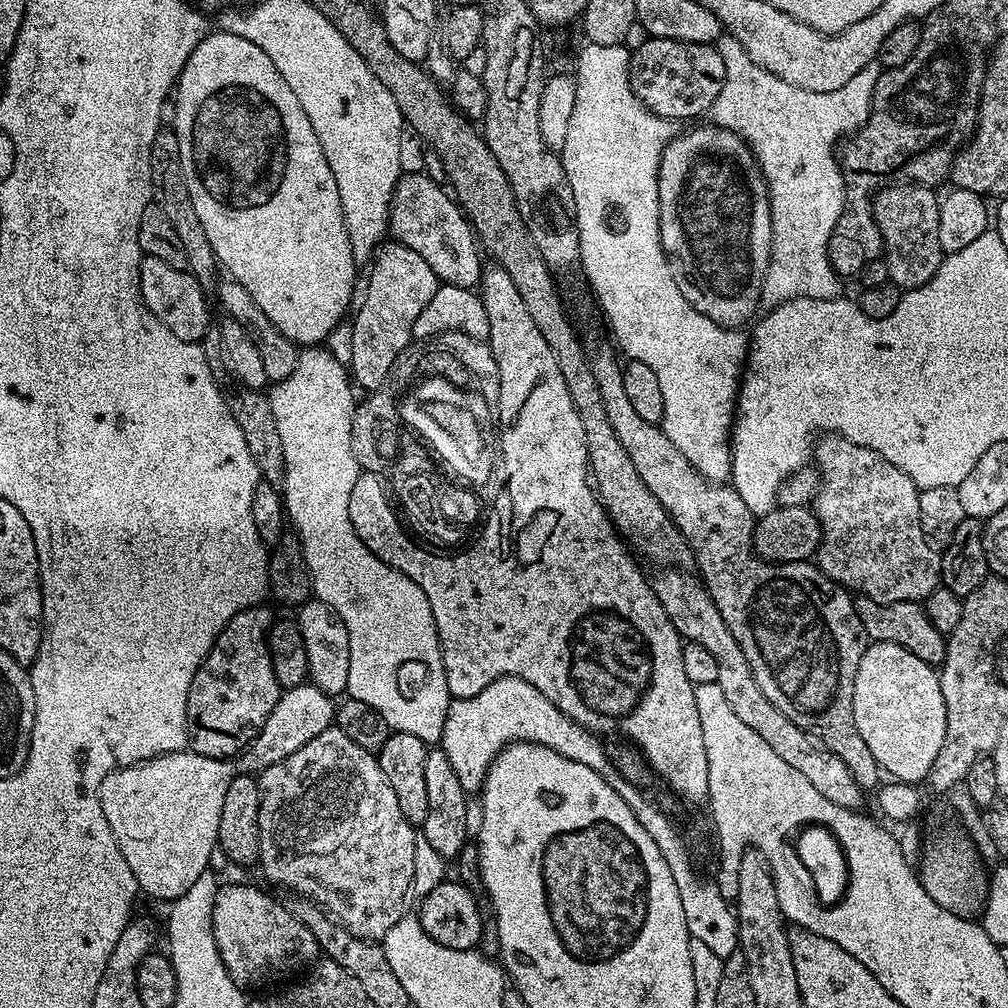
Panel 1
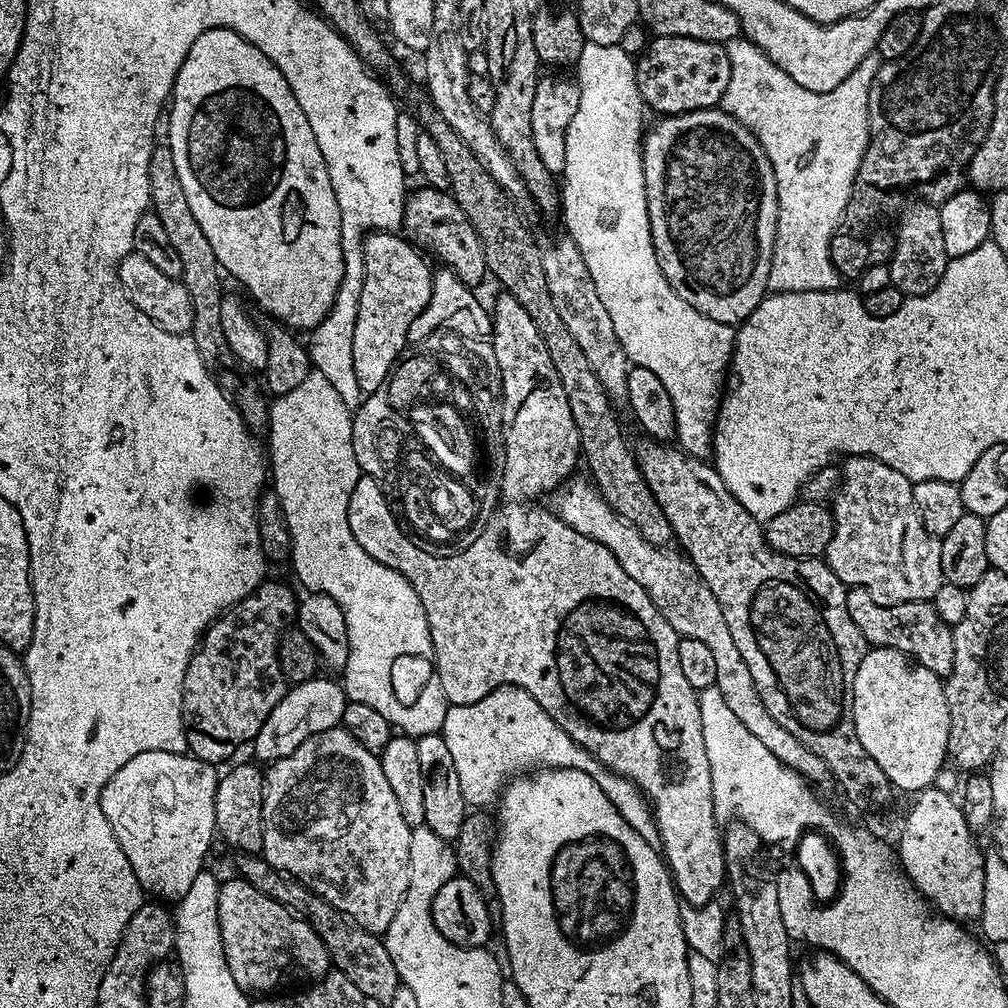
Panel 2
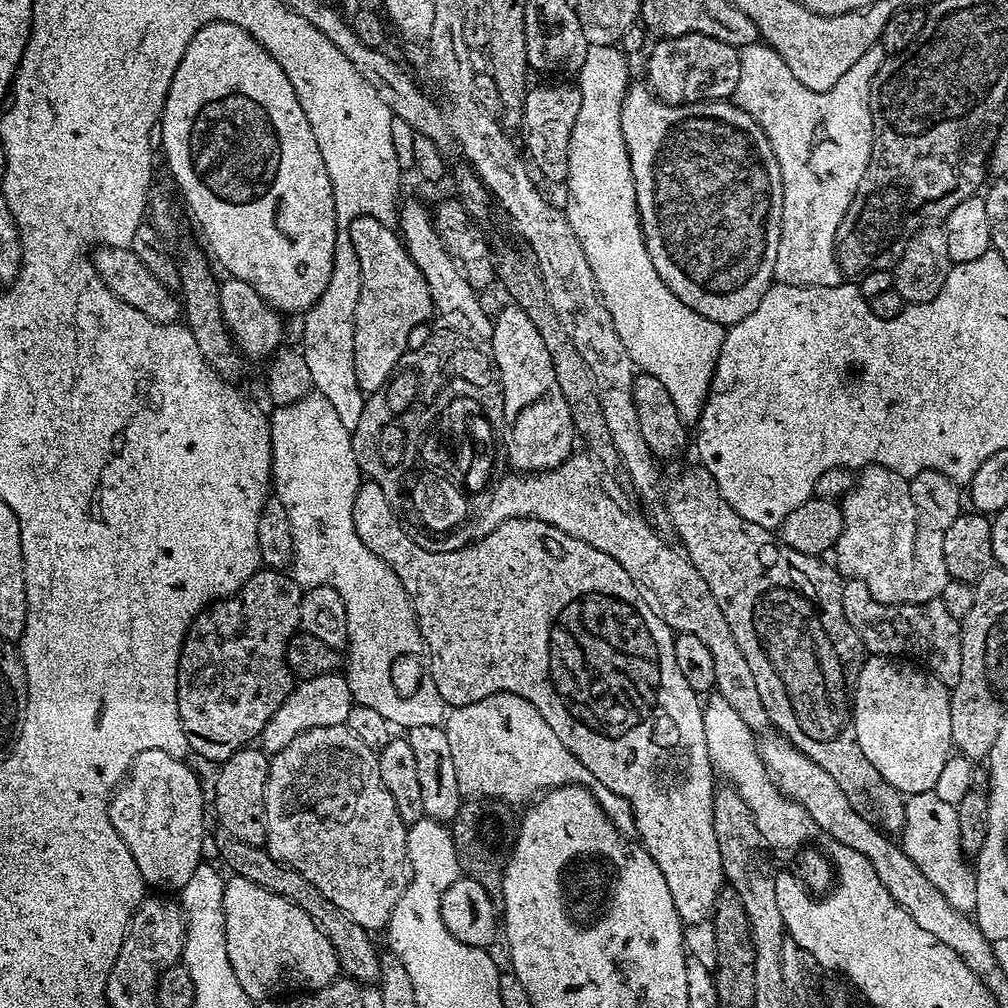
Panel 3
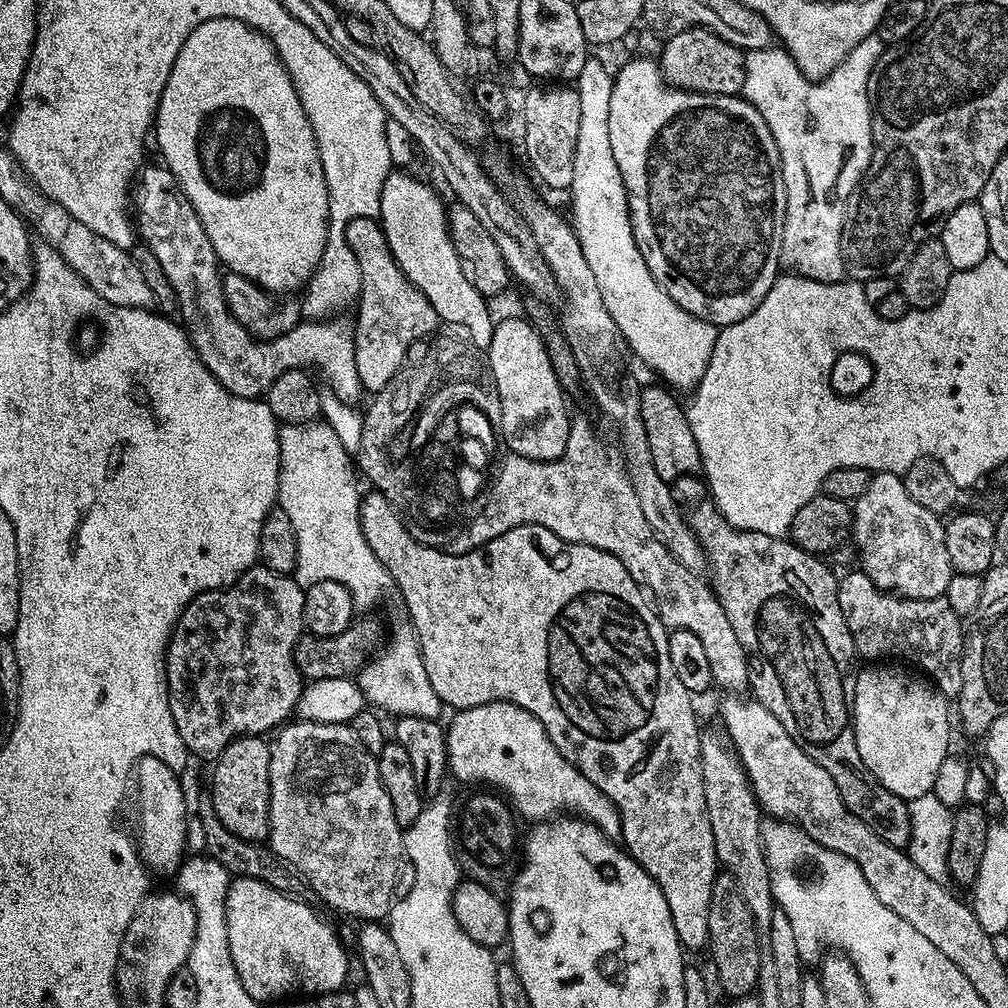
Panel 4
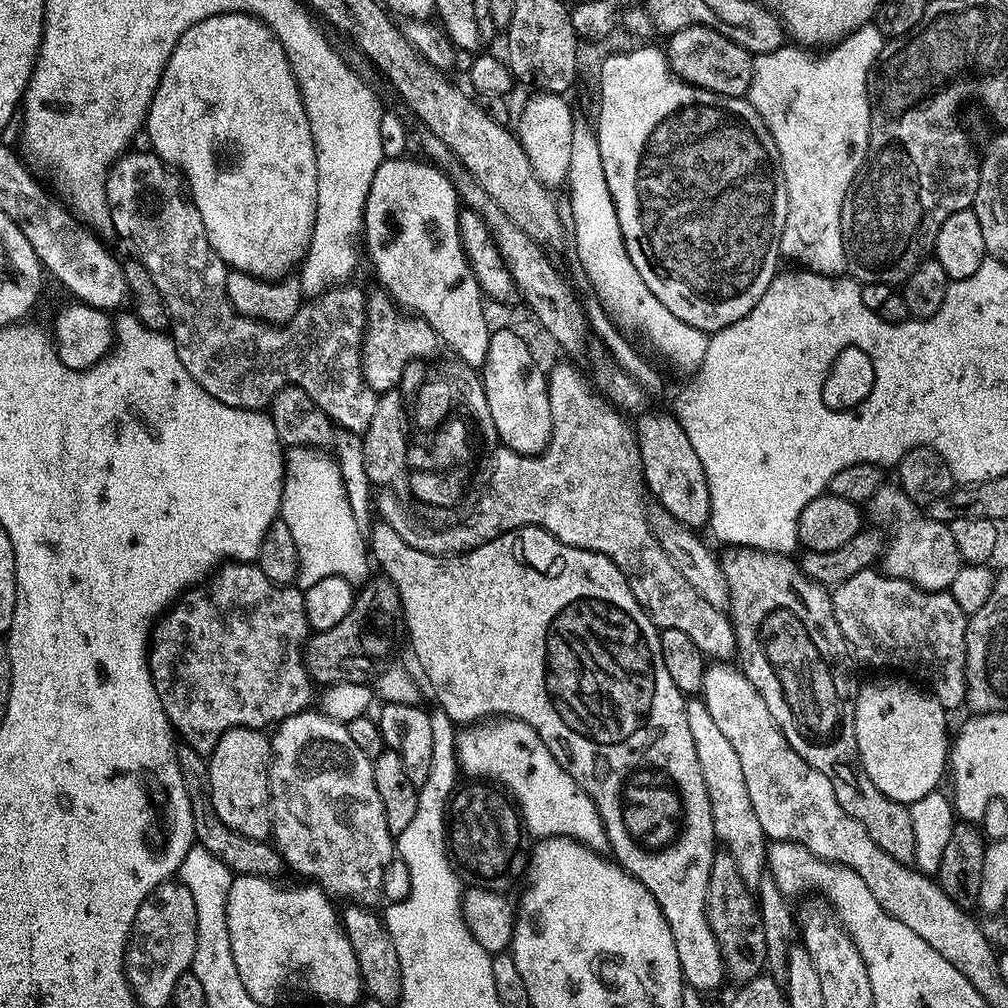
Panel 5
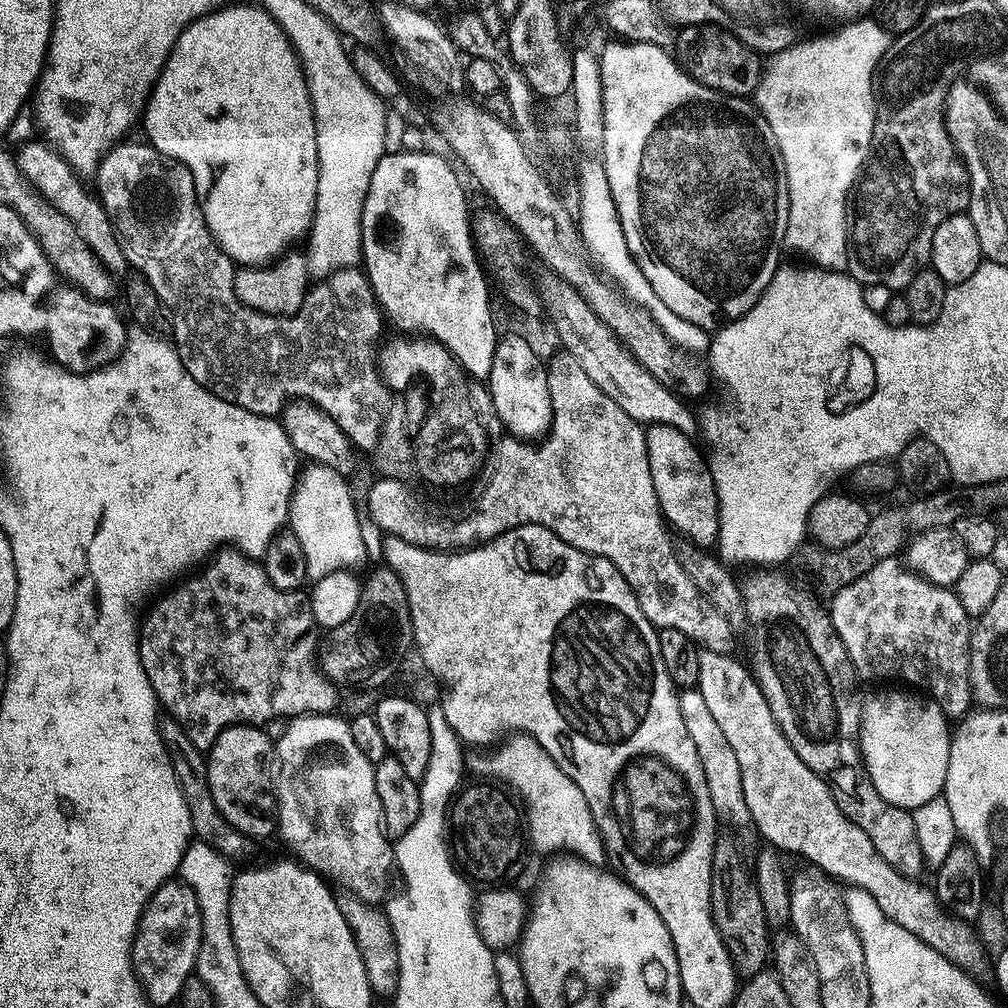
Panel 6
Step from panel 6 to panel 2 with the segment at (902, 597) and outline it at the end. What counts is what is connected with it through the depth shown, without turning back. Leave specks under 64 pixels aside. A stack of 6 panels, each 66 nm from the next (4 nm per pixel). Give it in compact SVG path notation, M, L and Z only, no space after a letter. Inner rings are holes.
M849 587L846 606L854 626L862 630L869 645L904 652L922 666L926 666L926 670L934 670L934 674L938 677L947 678L951 674L954 666L953 625L942 622L942 618L938 618L938 610L934 610L931 602L919 600L886 606L874 602L869 589Z

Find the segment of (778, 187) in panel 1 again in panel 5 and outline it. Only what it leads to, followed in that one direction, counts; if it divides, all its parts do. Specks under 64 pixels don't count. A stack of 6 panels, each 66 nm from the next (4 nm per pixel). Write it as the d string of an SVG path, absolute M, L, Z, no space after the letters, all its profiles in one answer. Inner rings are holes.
M870 23L844 37L839 44L827 49L826 54L809 54L800 46L782 46L773 52L759 53L752 62L752 81L746 99L758 110L778 146L786 182L788 209L780 239L780 255L809 272L823 276L843 276L846 272L842 202L866 163L872 109L868 105L868 77L885 43L886 37L876 29L875 23Z

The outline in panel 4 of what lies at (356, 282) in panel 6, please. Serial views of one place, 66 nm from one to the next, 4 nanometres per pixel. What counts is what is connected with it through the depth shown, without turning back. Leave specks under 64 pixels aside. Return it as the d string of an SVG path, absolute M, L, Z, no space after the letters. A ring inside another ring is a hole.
M152 164L149 168L148 165L141 167L130 189L130 208L134 213L134 224L138 229L139 239L148 245L154 258L158 258L168 284L175 290L179 315L182 314L188 319L188 324L186 323L188 338L192 341L192 347L195 348L197 356L210 370L210 374L214 374L214 378L223 388L230 390L230 394L238 398L255 400L263 397L274 382L274 378L278 378L278 374L282 374L287 369L313 370L312 368L317 368L332 383L329 384L331 391L342 397L347 404L355 405L356 399L362 395L362 389L358 378L358 366L354 366L356 330L353 321L337 319L335 322L325 322L305 319L295 324L286 334L273 340L257 340L255 336L251 336L234 318L234 314L230 314L226 306L222 276L221 273L216 273L216 268L218 269L216 252L210 246L210 238L206 238L206 230L194 206L184 197L184 191L181 190L171 170L157 164Z

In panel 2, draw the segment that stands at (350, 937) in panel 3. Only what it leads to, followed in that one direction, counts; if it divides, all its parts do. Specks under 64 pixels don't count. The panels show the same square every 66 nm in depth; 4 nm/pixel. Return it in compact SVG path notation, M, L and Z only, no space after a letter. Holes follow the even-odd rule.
M240 854L235 858L237 859L235 875L239 879L250 882L250 886L262 890L270 898L274 898L279 904L295 912L297 916L301 916L314 930L314 934L322 938L331 967L337 972L346 974L346 978L350 978L350 982L358 986L364 999L377 999L385 1006L392 1001L394 990L402 987L402 981L383 939L377 933L358 926L354 918L342 914L342 910L326 902L326 898L314 894L314 890L310 890L300 880L293 880L285 872L270 866L270 862L266 862L263 855Z

